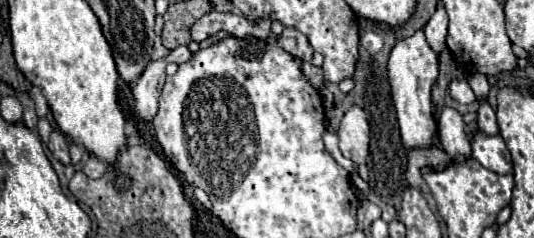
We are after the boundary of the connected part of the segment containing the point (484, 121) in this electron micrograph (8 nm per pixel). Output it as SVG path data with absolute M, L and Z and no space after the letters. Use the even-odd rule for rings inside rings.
M481 101L481 107L479 107L479 119L477 119L477 125L481 129L481 133L485 135L497 135L497 119L495 119L495 111L491 109L491 105L487 101Z

